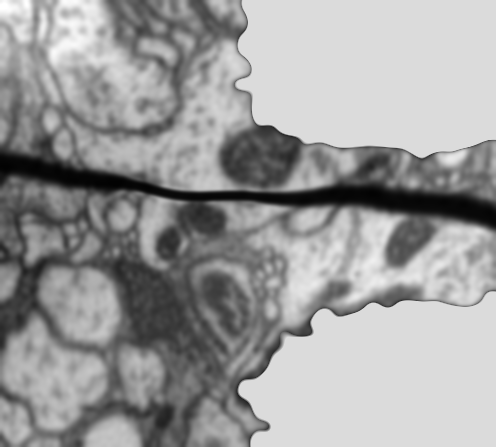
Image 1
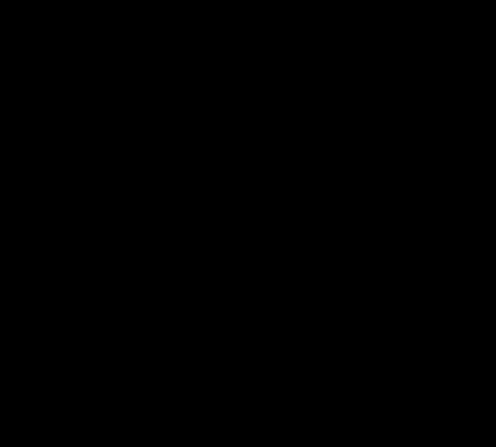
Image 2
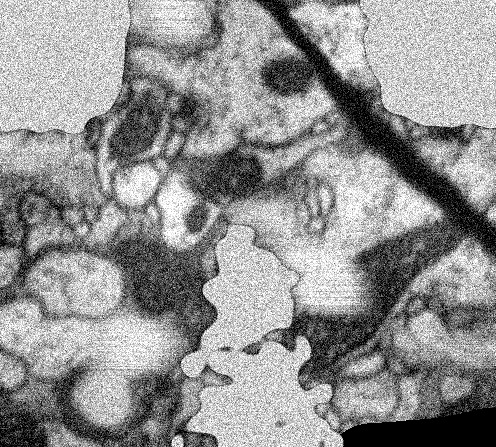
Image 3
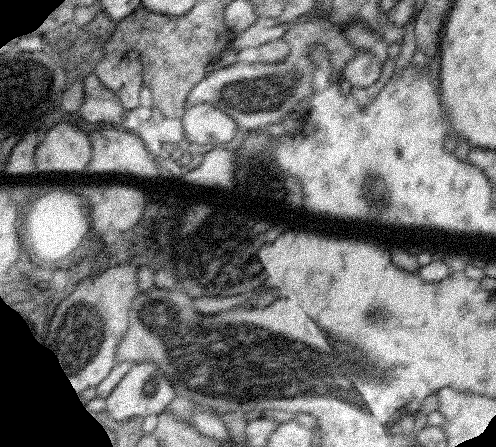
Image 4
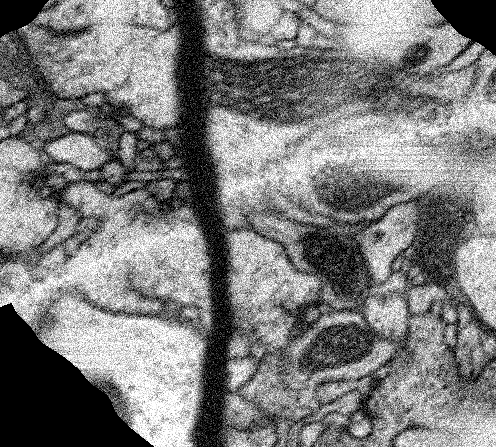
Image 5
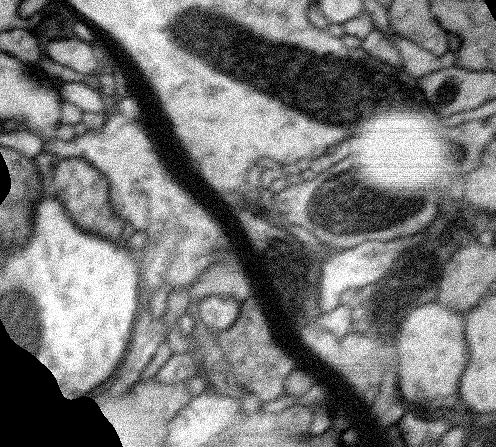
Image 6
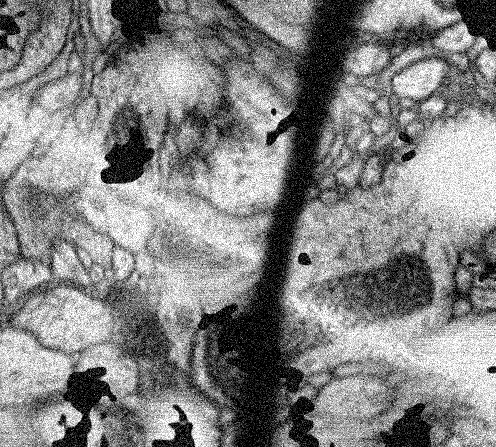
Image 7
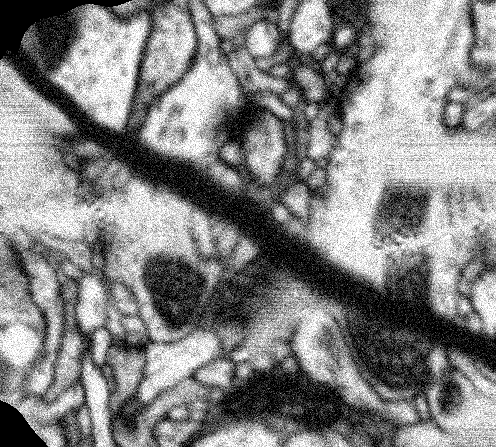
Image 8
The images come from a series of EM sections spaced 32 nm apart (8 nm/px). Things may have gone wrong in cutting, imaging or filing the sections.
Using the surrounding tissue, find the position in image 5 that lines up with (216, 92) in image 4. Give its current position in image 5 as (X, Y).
(377, 347)

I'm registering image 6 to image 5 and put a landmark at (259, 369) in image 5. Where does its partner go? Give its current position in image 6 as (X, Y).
(240, 318)

